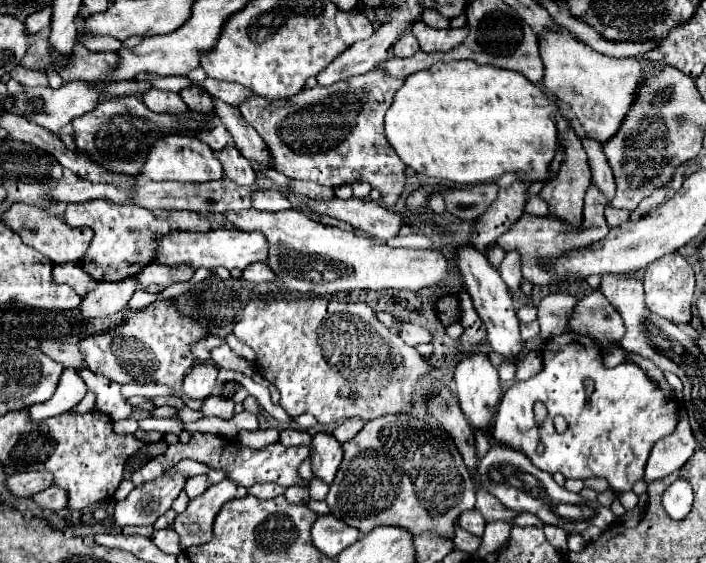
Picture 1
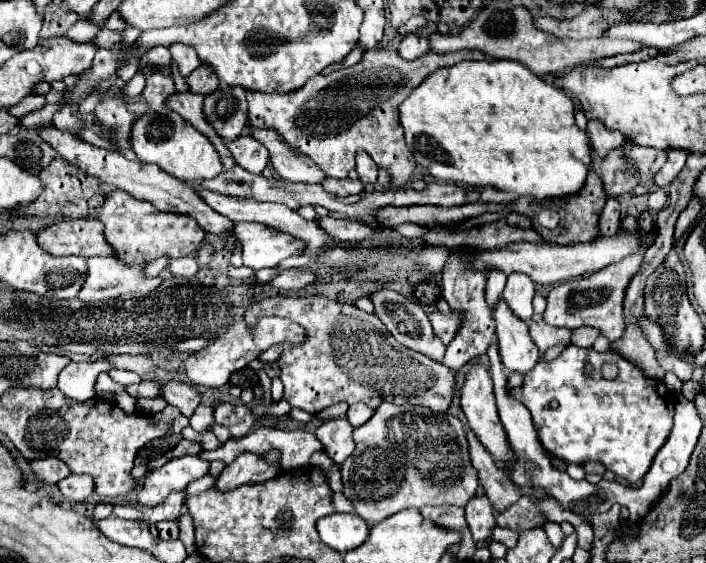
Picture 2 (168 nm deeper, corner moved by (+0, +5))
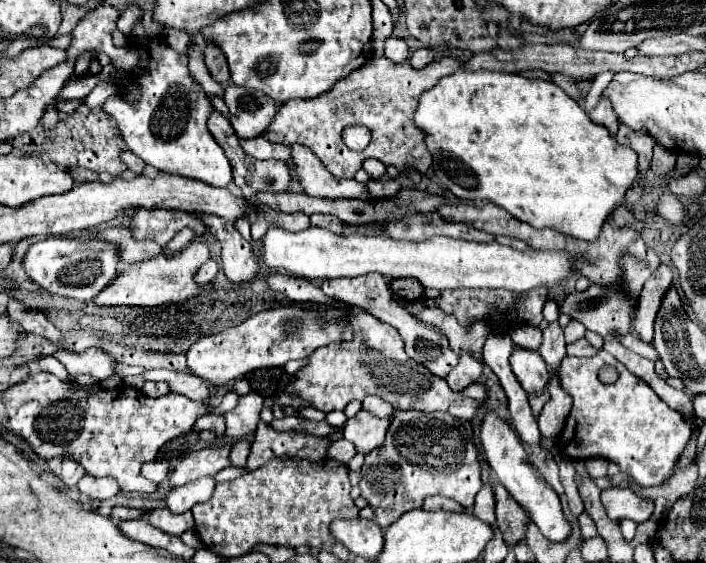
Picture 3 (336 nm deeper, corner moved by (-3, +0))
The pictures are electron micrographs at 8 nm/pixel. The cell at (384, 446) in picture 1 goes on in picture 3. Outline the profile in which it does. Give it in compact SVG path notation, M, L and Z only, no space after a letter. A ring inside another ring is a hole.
M396 411L388 425L386 439L370 451L360 469L360 495L374 509L374 521L384 529L400 519L406 511L422 507L430 495L442 495L472 507L480 491L478 451L468 437L462 421L442 413Z

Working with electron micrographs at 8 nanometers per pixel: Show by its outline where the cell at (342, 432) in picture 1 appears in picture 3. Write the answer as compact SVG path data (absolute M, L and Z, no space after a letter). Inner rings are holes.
M366 397L362 401L362 409L372 413L374 417L380 417L380 419L382 417L390 417L394 413L394 407L390 407L390 403L386 403L386 401L378 399L378 397Z

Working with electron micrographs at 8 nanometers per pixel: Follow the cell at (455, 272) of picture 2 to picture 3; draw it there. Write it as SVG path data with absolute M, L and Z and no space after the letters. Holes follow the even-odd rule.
M462 353L458 365L446 377L446 383L454 391L458 391L458 389L462 389L466 385L472 385L482 375L482 367L484 367L482 361L476 359L472 353Z

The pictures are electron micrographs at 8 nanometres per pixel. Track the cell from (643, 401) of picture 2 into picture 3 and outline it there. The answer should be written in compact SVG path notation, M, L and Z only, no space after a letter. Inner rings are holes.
M602 349L592 359L564 357L552 373L558 377L560 387L572 397L566 429L560 435L560 447L568 459L604 457L616 463L620 471L640 487L662 485L670 477L682 447L690 439L690 423L686 423L684 415L670 409L652 387ZM602 365L616 365L620 379L612 385L604 385L598 379L598 369Z

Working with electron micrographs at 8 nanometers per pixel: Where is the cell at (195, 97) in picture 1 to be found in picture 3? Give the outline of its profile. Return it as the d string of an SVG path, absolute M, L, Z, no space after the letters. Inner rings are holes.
M208 45L206 51L204 51L204 63L206 63L212 79L216 83L222 83L222 87L228 87L230 73L228 73L228 67L226 67L226 59L222 59L222 51Z

